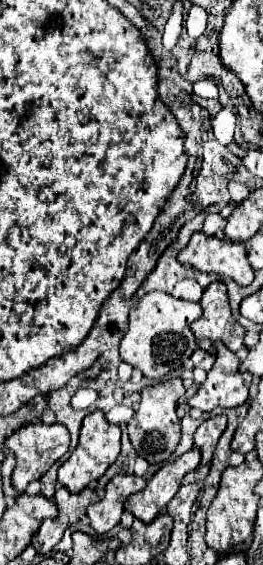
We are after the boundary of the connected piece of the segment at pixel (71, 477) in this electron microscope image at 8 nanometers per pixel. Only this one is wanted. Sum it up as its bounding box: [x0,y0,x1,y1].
[58,411,120,493]

